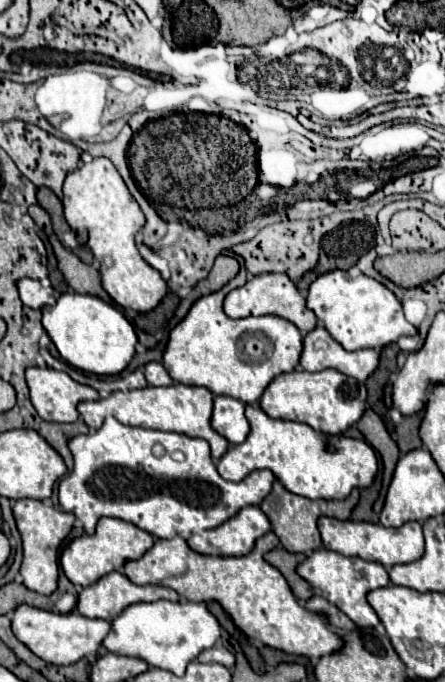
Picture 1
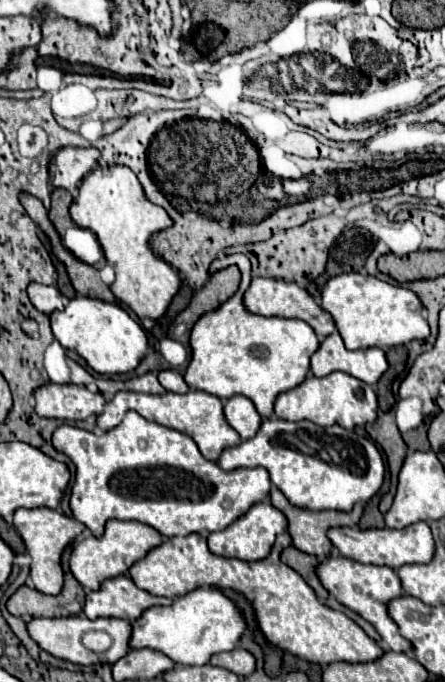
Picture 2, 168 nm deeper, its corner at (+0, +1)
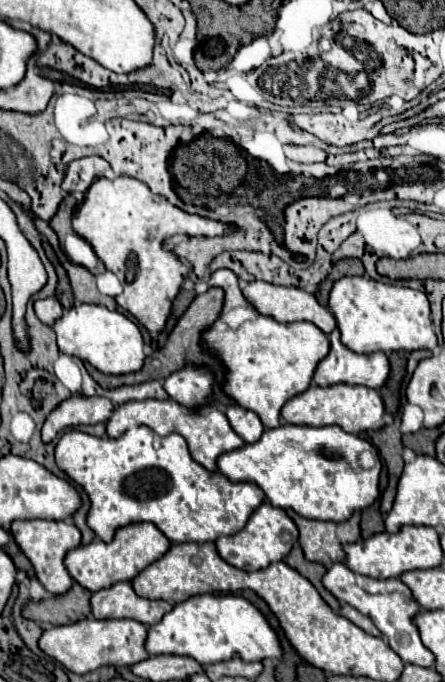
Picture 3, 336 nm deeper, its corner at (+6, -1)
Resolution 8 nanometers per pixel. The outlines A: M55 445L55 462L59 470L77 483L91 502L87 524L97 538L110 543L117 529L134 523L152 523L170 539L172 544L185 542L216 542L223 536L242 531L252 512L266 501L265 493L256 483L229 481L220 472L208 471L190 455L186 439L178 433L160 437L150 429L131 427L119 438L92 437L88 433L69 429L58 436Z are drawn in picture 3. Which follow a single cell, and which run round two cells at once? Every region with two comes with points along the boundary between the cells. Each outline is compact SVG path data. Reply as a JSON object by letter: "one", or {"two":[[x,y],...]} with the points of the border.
{"A":"one"}

